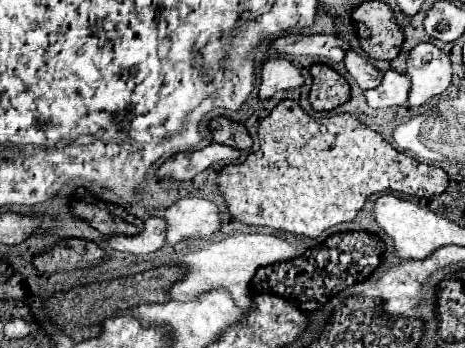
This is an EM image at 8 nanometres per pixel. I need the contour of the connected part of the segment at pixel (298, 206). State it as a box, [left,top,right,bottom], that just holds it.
[217,99,449,237]

